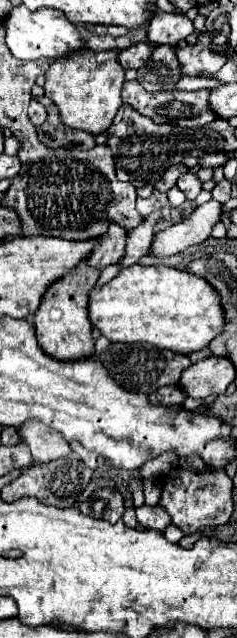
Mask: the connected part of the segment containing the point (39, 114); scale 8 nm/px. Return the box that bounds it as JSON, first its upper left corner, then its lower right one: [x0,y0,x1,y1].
[29,100,47,126]

